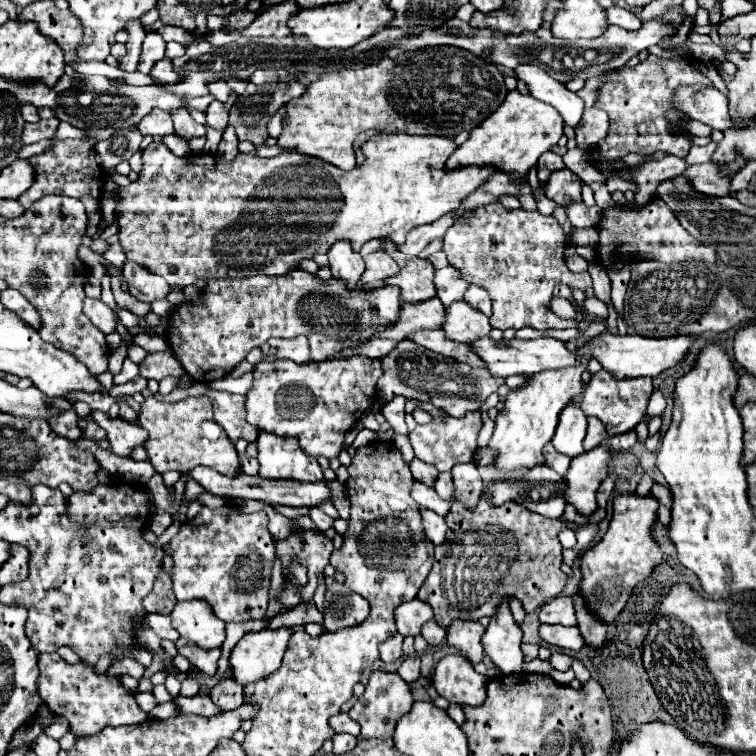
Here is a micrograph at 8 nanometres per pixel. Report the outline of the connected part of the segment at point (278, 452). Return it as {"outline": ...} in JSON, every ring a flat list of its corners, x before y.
{"outline":[[259,432,259,476,267,480,297,480,319,482,323,472,315,458,307,456,295,438,279,438,275,434]]}

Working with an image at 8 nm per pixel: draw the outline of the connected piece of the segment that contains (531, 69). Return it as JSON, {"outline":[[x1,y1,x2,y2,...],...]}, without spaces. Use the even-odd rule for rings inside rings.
{"outline":[[519,64,515,68,515,76,517,80,525,82,531,96,551,104,563,116,565,124,579,124,579,118,583,114,583,100,577,94,569,92,561,82,553,80,541,66]]}

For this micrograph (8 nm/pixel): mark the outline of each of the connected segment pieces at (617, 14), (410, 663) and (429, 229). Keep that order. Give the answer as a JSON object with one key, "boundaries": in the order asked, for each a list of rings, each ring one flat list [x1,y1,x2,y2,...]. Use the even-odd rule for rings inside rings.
{"boundaries":[[[611,6,605,12,607,12,607,24,617,24,625,30,639,30,641,28,641,20,621,6]],[[413,656,413,658,403,660,403,664,399,666,397,674,399,674,407,684,415,682,415,680,421,676,421,672,419,672,419,658,417,658,417,656]],[[447,214,447,216,439,218,439,222,435,222,435,224,413,228,411,234,407,234,405,244,401,244,397,250,403,252,403,254,407,254,407,256,417,256,417,254,419,254,431,240,435,240,435,238,443,238,445,230,447,230,453,222,455,222,455,218]]]}

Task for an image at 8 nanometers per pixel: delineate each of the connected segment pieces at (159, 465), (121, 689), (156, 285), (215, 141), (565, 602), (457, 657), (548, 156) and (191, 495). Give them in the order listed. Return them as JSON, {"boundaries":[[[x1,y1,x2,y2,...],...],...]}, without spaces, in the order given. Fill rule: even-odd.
{"boundaries":[[[149,396,139,414,139,426,149,432,149,440,145,450,149,452,149,462,153,468,163,474,167,470,177,472,189,472,195,466,209,466,221,472,223,476,235,478,239,476,239,456,231,440,227,440,227,434,219,424,213,420,213,408,209,398,187,398,181,402,165,404]],[[57,652,39,654,39,670,41,674,37,678,37,692,41,700,55,716,61,716,69,722,69,728,77,738,93,736,105,726,141,724,149,718,147,712,143,712,135,702,131,690,121,684,119,676,97,674,93,666,81,658,75,664,67,664]],[[127,262,123,266,123,276,127,278,129,292,141,302,151,304,153,300,163,300,171,292,171,286,165,282,165,278,155,276,137,264]],[[207,128,207,144,205,144,205,152,217,152,217,146,219,146,219,142,221,142,221,136,223,136,221,130]],[[555,598,547,602,539,610,539,622,541,624,561,624,561,626,575,626,575,608,571,598]],[[449,654,441,658,433,672,433,686,437,694,459,706,481,706,487,692,487,676,475,672,473,664,461,654]],[[545,152,537,162,537,178,539,178,539,182,543,184,555,170,561,170,561,168,565,168,561,156,557,156,553,152]],[[188,480,185,484,185,498,187,504,197,499,197,497,204,493,205,490,194,480]]]}

